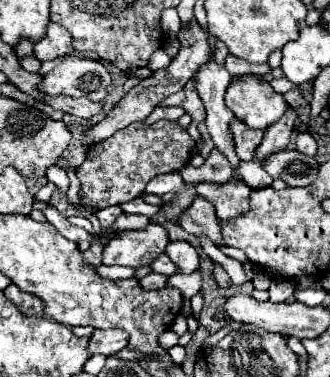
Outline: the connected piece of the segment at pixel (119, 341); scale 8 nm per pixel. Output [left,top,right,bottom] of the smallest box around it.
[90,329,128,355]

